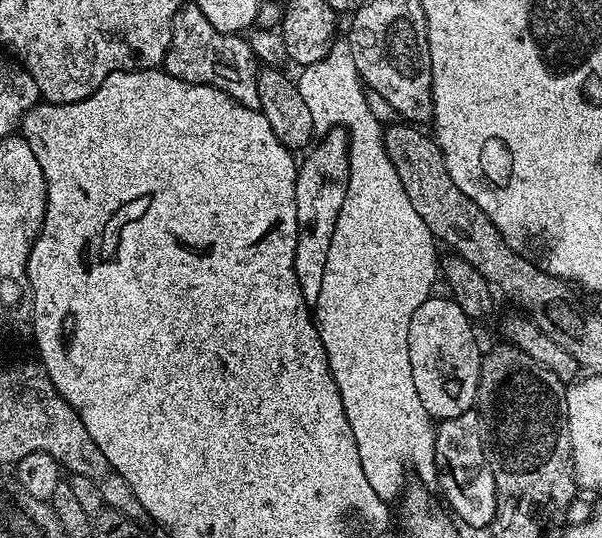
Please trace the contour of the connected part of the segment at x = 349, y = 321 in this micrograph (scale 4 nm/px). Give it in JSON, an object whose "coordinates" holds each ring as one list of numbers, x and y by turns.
{"coordinates":[[337,39,333,43,333,47,329,47,329,53,325,55,325,59,317,59,317,63,300,68,298,72,297,84,301,91,301,99,305,99,305,104,309,106,316,134,322,135,328,133,330,129,345,127,347,137,351,141,349,143,349,187,345,191,345,203,341,203,341,211,337,215,337,227,333,231,333,239,329,243,329,259,325,259,325,280,321,283,321,295,317,295,317,303,313,306,313,316,319,327,325,355,329,359,331,374,337,383,337,391,341,395,341,407,345,407,345,419,349,419,353,439,357,442,357,456,361,459,361,471,365,471,365,479,369,479,373,491,377,491,380,499,384,503,391,503,394,502,395,496,397,496,396,498,400,496,399,488,403,485,403,465,412,465,416,475,423,481,434,482,437,477,435,471,435,431,437,425,425,411,425,407,421,407,421,395,417,395,417,387,413,387,413,367,409,367,409,343,407,342,409,339,409,319,413,319,413,311,417,311,417,307,421,307,421,303,425,303,428,297,432,296,431,284,434,283,435,277,437,281,441,273,441,265,437,257,435,261,437,242,435,236,429,231,429,227,425,227,423,217,417,215,417,211,403,186,402,176,396,172,388,158,387,161,383,158,386,153,387,156,389,153,389,145,387,149,386,143,383,142,384,126,373,115,373,111,369,111,367,93,357,71,357,63,353,63,353,51,346,39]]}

